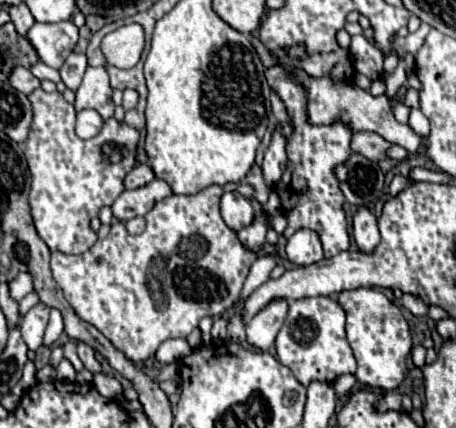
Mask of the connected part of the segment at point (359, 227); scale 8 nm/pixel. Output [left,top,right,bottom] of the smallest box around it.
[353,209,381,253]

